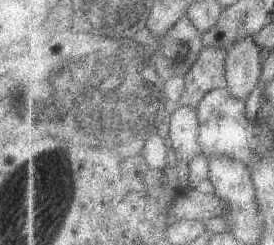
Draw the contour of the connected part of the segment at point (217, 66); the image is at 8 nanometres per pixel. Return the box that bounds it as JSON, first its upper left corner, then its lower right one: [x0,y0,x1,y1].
[181,48,229,112]

